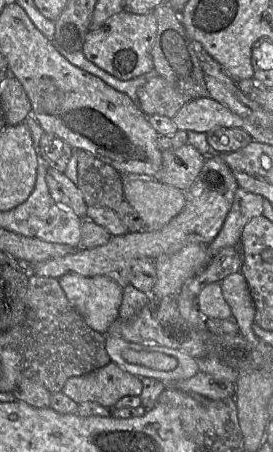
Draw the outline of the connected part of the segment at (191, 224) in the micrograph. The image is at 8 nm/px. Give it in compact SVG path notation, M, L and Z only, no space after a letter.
M211 153L206 156L203 168L194 184L185 192L186 204L184 209L161 229L128 232L124 235L113 236L107 244L95 248L78 247L64 256L30 264L30 273L57 279L68 273L76 273L86 277L105 275L124 288L130 284L131 269L135 260L155 260L161 255L173 254L189 244L208 246L219 234L233 204L238 187L232 170L224 162L221 155Z

